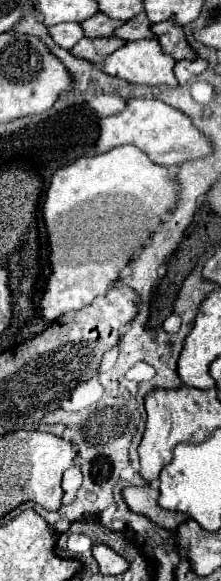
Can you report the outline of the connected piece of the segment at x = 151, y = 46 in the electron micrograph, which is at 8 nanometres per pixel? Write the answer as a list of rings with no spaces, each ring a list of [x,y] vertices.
[[[156,39],[130,41],[104,59],[102,71],[140,85],[178,85],[174,77],[174,59],[168,57]]]

